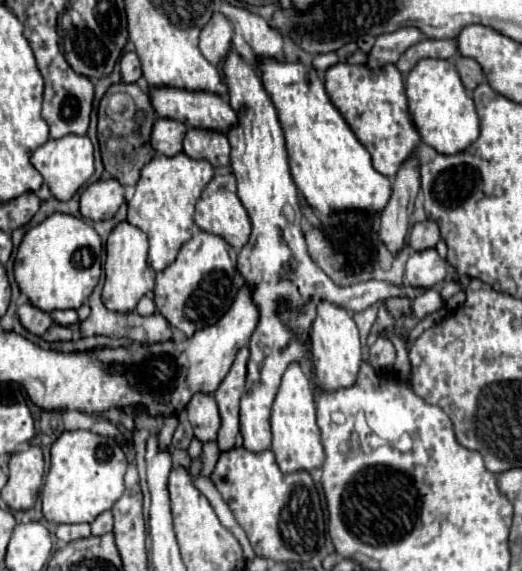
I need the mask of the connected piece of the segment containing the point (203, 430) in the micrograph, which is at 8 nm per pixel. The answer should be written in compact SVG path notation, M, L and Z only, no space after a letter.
M196 393L186 405L186 411L188 411L188 421L194 427L196 439L200 439L202 443L216 441L220 429L220 415L214 397L208 393Z

